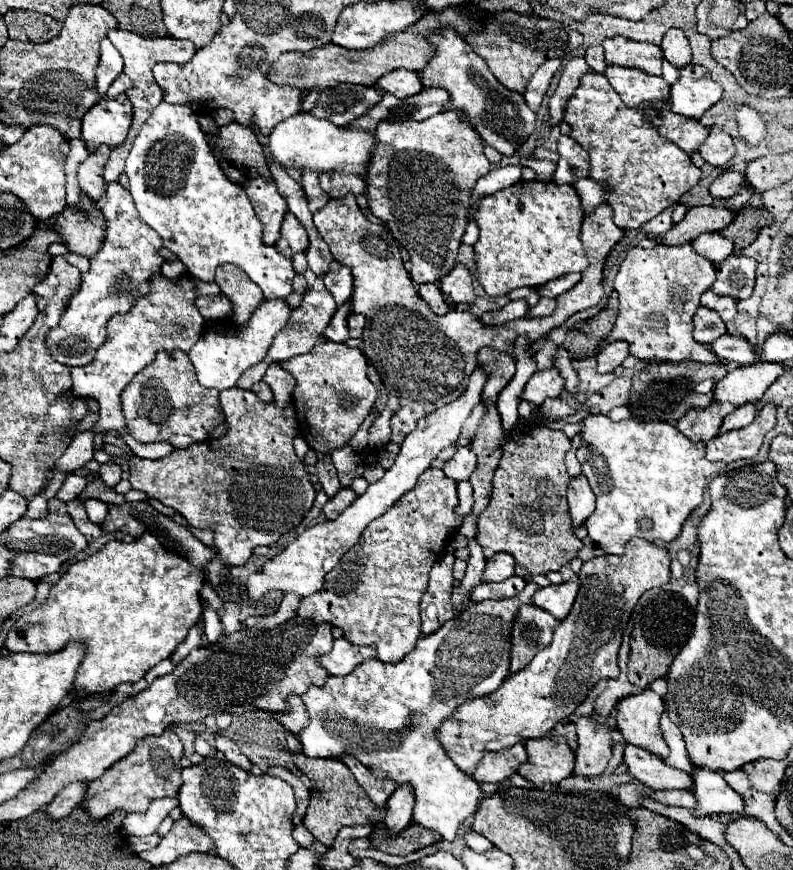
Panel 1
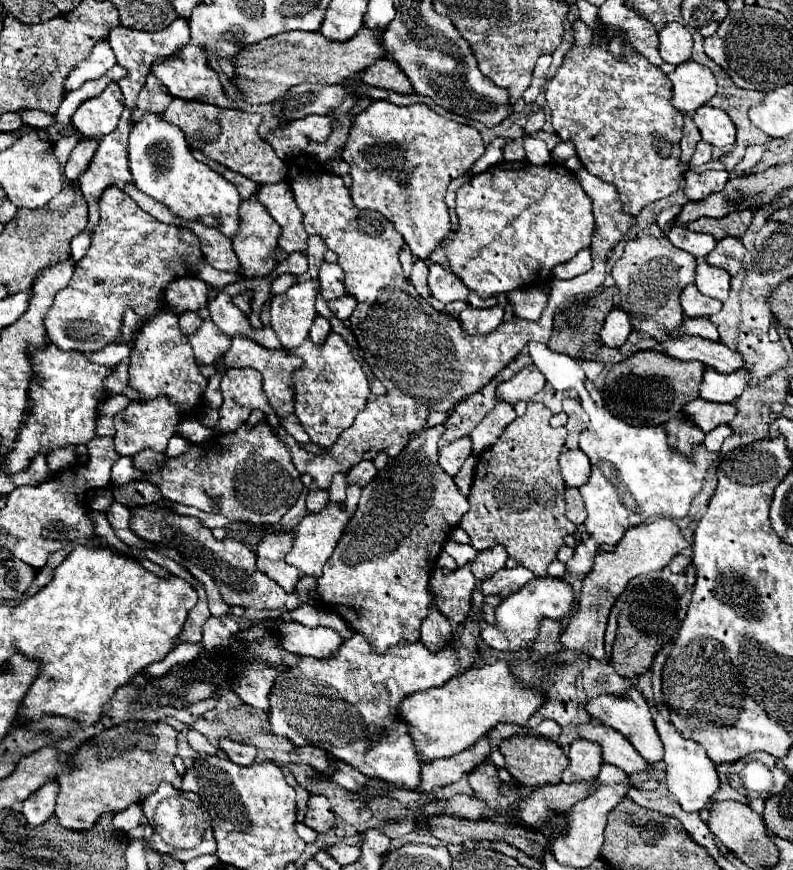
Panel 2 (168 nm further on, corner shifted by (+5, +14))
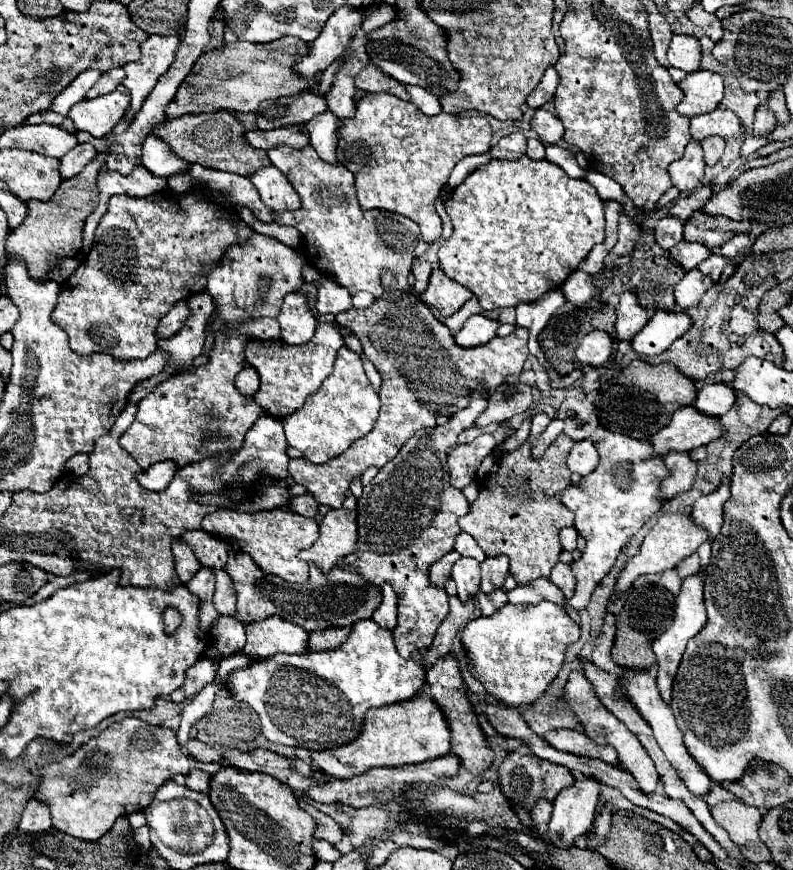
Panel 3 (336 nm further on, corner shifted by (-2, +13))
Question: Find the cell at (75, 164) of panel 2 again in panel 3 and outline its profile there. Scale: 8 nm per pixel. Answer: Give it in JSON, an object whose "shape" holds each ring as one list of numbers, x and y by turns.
{"shape":[[82,143,76,145,74,149,70,149,62,159,60,159,60,175,62,179,70,179,74,175,78,175,86,163,90,163,96,157,96,149,90,143]]}

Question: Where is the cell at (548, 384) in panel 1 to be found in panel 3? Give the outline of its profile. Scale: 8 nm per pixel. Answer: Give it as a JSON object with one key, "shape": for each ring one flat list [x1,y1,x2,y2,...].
{"shape":[[504,383,494,395,488,397,488,407,474,425,484,427,488,423,502,423,518,413,524,413,534,401,532,391,534,389,524,383]]}

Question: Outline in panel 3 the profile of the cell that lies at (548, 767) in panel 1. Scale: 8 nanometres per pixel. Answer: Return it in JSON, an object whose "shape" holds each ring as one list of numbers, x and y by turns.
{"shape":[[526,745,516,749,516,751,510,751,506,755,506,759,502,761,500,769,498,769,498,783,500,783,500,789,502,793,508,797,512,809,518,813,518,817,524,821,524,825,530,829,532,823,528,821,528,811,530,807,534,805,534,801,538,797,546,797,550,801,554,801,554,797,564,789,564,787,570,787,574,783,574,777,570,773,568,767,564,765,556,765,556,763,550,763,546,759,540,759,536,757]]}

